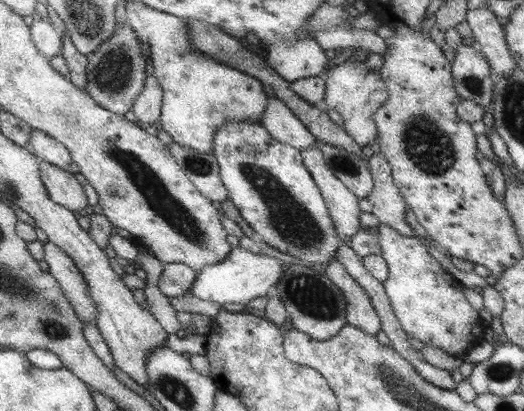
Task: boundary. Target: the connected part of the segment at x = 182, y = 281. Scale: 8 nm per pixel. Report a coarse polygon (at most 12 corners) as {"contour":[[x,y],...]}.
{"contour":[[165,263],[160,291],[185,296],[199,273],[185,264]]}

